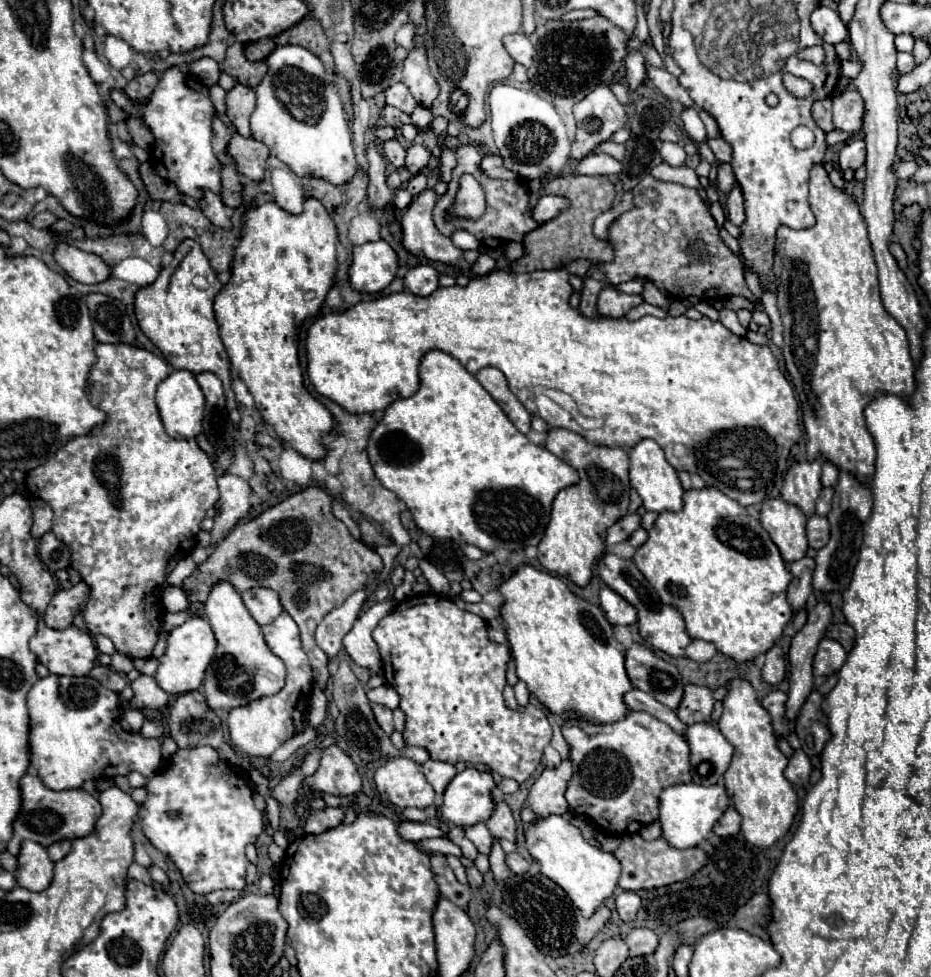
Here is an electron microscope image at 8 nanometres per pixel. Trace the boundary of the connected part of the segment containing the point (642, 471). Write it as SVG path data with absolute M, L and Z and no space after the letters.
M641 440L635 448L629 450L629 460L631 460L631 468L629 468L629 478L631 478L631 486L639 492L643 506L649 512L679 512L683 508L683 486L679 482L679 474L677 470L673 470L671 464L667 464L663 450L659 448L659 444L655 444L653 440Z

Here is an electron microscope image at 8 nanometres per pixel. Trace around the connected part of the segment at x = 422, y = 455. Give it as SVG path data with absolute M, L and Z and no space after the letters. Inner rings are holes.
M441 350L427 352L421 360L419 376L421 388L411 398L401 398L387 406L381 422L371 432L367 450L381 484L407 504L417 526L433 538L471 544L487 554L499 548L521 552L527 546L537 546L549 524L555 496L579 482L577 470L547 448L529 442L493 396L453 356Z

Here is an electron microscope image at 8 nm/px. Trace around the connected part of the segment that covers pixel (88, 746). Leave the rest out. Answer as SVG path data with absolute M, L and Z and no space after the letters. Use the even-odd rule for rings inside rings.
M49 674L47 678L39 678L37 684L27 694L27 706L31 716L31 764L37 768L39 778L51 790L71 790L81 788L89 778L115 778L119 774L127 776L129 772L137 770L145 778L155 776L161 766L161 740L145 738L139 732L131 734L121 730L119 716L127 702L121 704L119 692L113 692L101 686L97 680L89 676L55 676Z

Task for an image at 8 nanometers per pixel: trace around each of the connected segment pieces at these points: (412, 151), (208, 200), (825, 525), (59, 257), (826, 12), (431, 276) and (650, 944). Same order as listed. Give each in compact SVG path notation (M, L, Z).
M413 144L413 146L407 150L405 168L407 168L411 174L419 174L423 168L427 168L429 160L431 160L431 152L429 152L425 146Z
M205 192L205 198L199 202L203 214L219 228L223 230L231 230L231 220L225 212L225 204L221 202L221 196L215 192Z
M809 516L807 518L807 540L809 540L809 546L819 550L823 548L823 544L827 544L829 540L829 522L825 516Z
M61 240L57 242L57 250L53 252L53 256L55 256L55 262L57 262L73 280L77 280L77 282L81 282L81 284L101 284L101 282L105 282L105 280L111 278L111 266L105 264L99 256L89 254L89 252L83 252L83 250L79 250L79 248L73 248L73 246L69 246L69 244L61 242Z
M819 6L811 14L811 24L813 24L815 32L819 32L819 36L823 36L823 40L827 40L829 44L847 40L849 32L847 32L845 22L839 18L839 12L835 12L827 6Z
M429 264L415 266L405 276L405 288L415 296L431 296L439 288L439 274Z
M635 928L627 934L625 942L629 946L631 956L645 956L645 954L655 952L655 948L659 944L659 936L651 928Z

